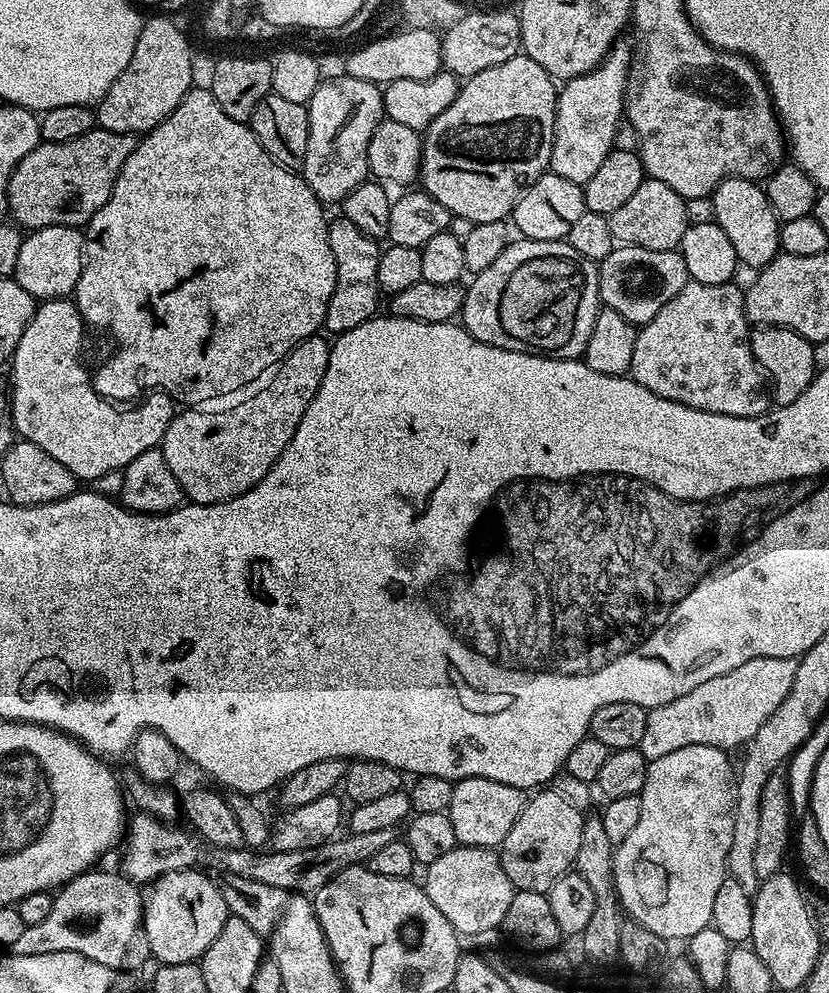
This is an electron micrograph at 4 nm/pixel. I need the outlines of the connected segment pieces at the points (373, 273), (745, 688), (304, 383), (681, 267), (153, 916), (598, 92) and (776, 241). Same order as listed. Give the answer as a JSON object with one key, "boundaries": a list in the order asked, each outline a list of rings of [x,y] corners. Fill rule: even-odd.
{"boundaries":[[[[337,215],[328,221],[328,241],[330,254],[334,254],[336,263],[336,285],[334,294],[330,294],[330,302],[326,310],[324,328],[339,334],[346,330],[354,330],[354,326],[362,326],[362,322],[377,315],[376,303],[382,299],[378,286],[378,258],[382,251],[381,245],[374,238],[370,238],[350,218]]],[[[756,656],[726,674],[702,682],[672,703],[649,709],[639,750],[650,762],[690,745],[718,746],[725,750],[750,742],[792,688],[799,661]]],[[[317,334],[317,335],[311,336],[310,338],[306,338],[298,346],[294,346],[294,350],[292,351],[292,353],[290,353],[290,355],[287,356],[284,360],[280,361],[276,369],[276,373],[272,375],[272,381],[266,384],[262,390],[258,390],[257,392],[249,394],[249,396],[247,396],[243,402],[236,402],[236,403],[233,403],[231,406],[224,406],[224,407],[232,407],[232,408],[224,408],[221,410],[221,412],[204,412],[208,410],[180,410],[180,411],[177,411],[175,415],[173,415],[172,421],[170,422],[170,426],[166,430],[166,434],[164,435],[164,438],[162,441],[164,457],[166,458],[166,466],[170,466],[170,471],[173,472],[174,478],[178,478],[178,486],[182,486],[182,490],[184,491],[185,497],[187,497],[187,499],[191,501],[191,503],[217,504],[218,502],[226,502],[230,498],[238,498],[242,494],[246,494],[254,486],[258,486],[258,482],[262,482],[262,478],[266,478],[266,474],[270,470],[270,466],[274,466],[274,462],[278,462],[278,458],[282,454],[282,450],[286,450],[286,446],[290,442],[290,438],[294,438],[294,430],[298,430],[298,422],[302,422],[302,414],[306,414],[306,406],[310,406],[310,402],[314,398],[314,394],[318,394],[318,386],[322,386],[322,378],[326,374],[326,366],[330,362],[330,344],[327,339],[324,341],[322,337],[323,335]]],[[[613,247],[606,259],[599,261],[600,302],[603,307],[618,310],[622,318],[630,323],[643,326],[682,290],[690,281],[686,262],[679,251],[646,250],[645,248]]],[[[196,868],[178,870],[170,874],[162,874],[158,879],[143,889],[144,897],[144,929],[150,942],[152,956],[160,964],[190,964],[199,961],[204,951],[218,938],[222,926],[226,926],[229,918],[226,898],[222,898],[219,883],[211,880],[206,873]]],[[[598,67],[567,81],[556,97],[556,129],[548,167],[554,174],[581,186],[594,178],[598,166],[613,152],[626,112],[625,69],[608,67]]],[[[737,176],[726,178],[712,191],[714,223],[726,233],[734,245],[734,254],[741,265],[749,264],[752,270],[765,268],[780,252],[781,221],[768,205],[768,196],[755,180],[743,180]]]]}

